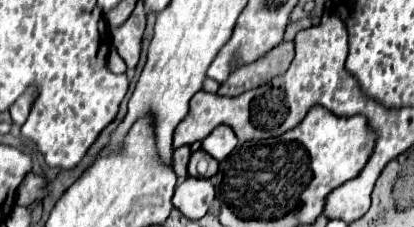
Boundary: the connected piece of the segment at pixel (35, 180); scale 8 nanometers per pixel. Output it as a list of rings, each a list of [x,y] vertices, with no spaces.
[[[26,175],[24,181],[20,183],[18,187],[18,193],[16,193],[16,205],[30,205],[32,201],[36,199],[42,199],[44,197],[44,189],[46,189],[46,181],[40,177],[40,175]]]

